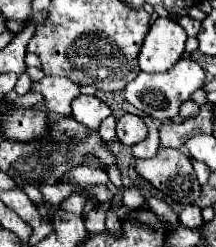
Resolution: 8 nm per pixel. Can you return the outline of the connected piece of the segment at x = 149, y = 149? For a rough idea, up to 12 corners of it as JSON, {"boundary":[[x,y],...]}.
{"boundary":[[148,117],[146,139],[132,148],[134,159],[152,158],[159,149],[158,125]]}

